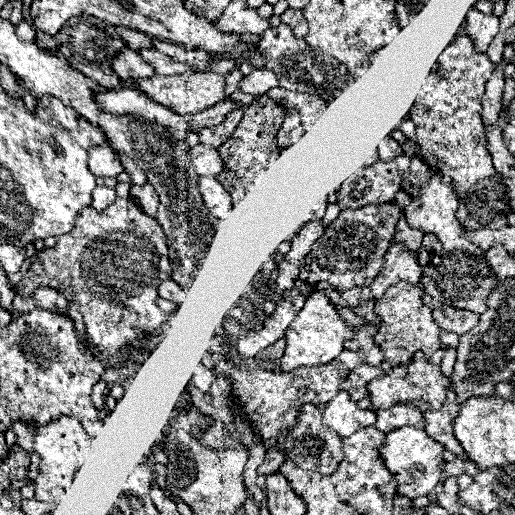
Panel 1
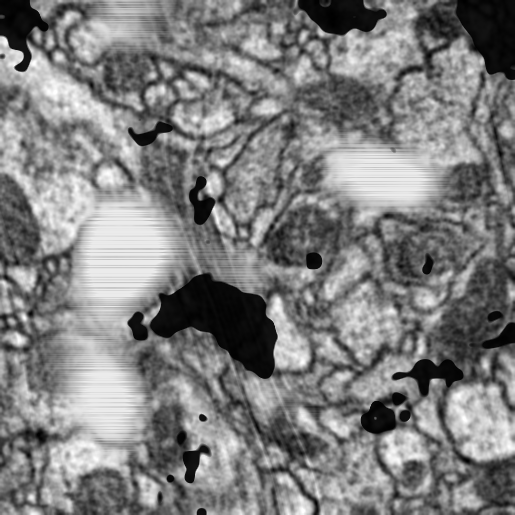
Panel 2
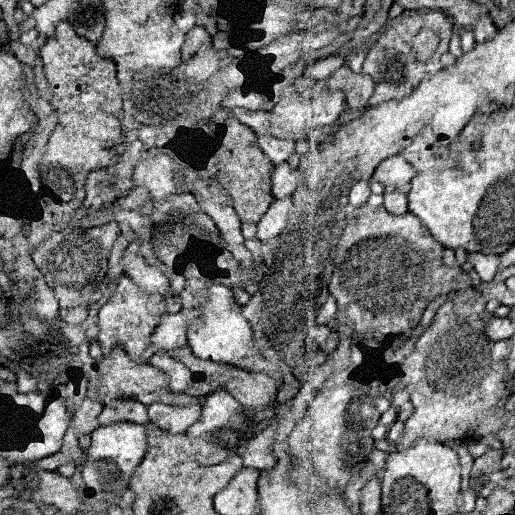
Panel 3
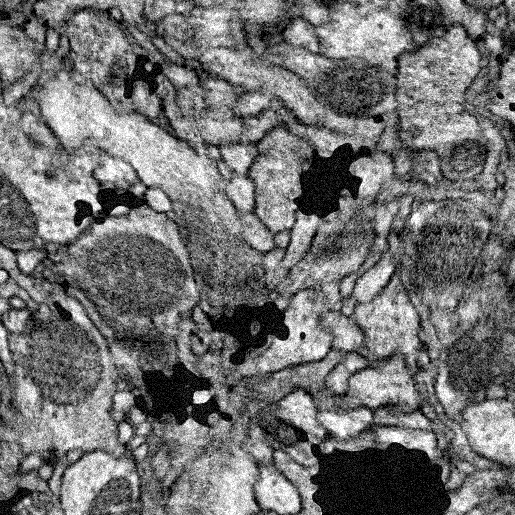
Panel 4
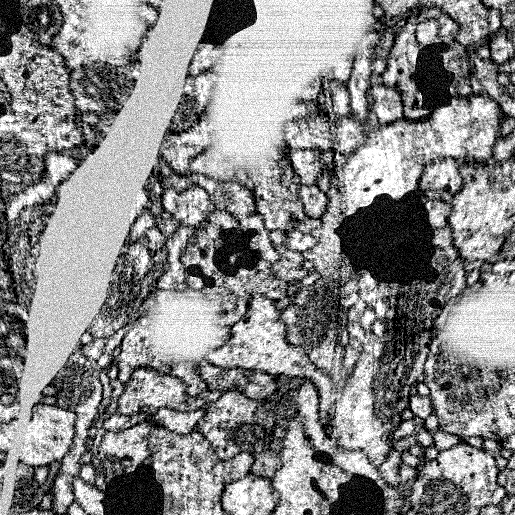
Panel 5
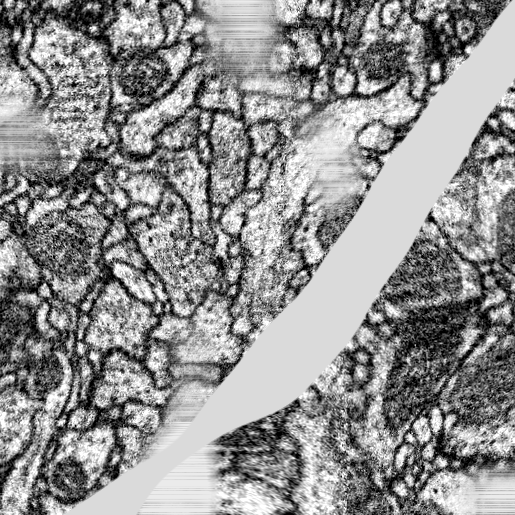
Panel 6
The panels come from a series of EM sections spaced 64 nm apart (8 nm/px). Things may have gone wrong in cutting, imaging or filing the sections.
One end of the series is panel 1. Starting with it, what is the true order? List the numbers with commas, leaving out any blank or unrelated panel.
1, 2, 3, 4, 5, 6

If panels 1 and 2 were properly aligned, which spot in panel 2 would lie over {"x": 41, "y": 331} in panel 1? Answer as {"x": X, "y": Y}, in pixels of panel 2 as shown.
{"x": 62, "y": 353}

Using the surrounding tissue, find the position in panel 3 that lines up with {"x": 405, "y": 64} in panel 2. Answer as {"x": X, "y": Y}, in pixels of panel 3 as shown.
{"x": 113, "y": 55}

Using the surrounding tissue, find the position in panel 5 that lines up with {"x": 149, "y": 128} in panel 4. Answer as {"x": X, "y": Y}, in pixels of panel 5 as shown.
{"x": 390, "y": 132}

